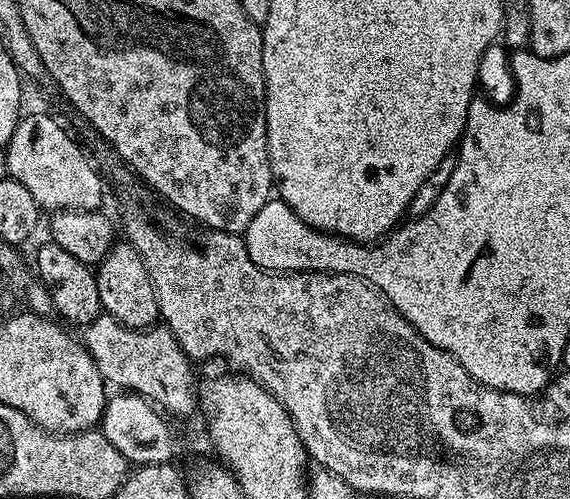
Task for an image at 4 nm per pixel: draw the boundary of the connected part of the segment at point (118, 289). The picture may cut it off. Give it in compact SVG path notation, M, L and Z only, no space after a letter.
M127 241L113 242L106 257L95 268L98 281L98 297L103 314L117 319L123 327L143 329L153 326L160 319L158 297L154 297L154 285L146 269L146 261Z

